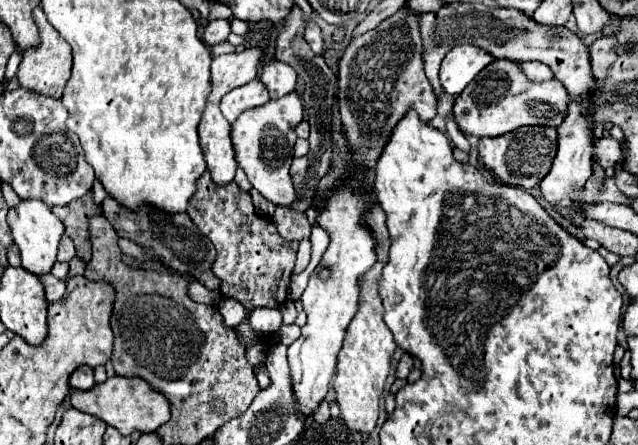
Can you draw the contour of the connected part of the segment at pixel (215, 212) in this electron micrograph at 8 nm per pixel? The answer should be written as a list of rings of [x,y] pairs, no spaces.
[[[204,172],[198,180],[198,190],[188,204],[188,216],[216,246],[218,256],[212,272],[220,280],[220,294],[224,298],[238,300],[246,310],[244,320],[234,326],[240,344],[244,348],[250,348],[254,344],[264,344],[266,348],[270,348],[274,344],[272,338],[268,338],[270,334],[256,332],[250,326],[248,318],[254,308],[278,308],[286,302],[298,242],[286,242],[278,234],[272,220],[260,218],[252,206],[250,194],[240,192],[234,182],[226,184],[224,188],[216,188],[210,182],[208,172]]]

